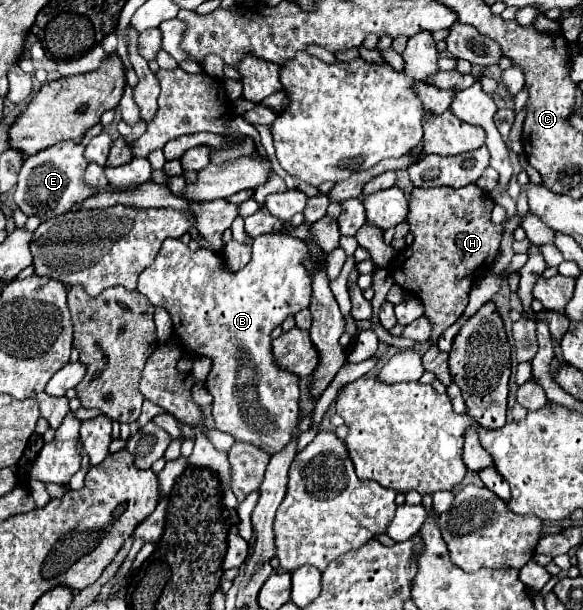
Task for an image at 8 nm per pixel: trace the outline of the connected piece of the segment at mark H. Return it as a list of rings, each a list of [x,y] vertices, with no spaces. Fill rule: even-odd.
[[[475,184],[465,188],[415,188],[407,214],[415,240],[397,254],[397,272],[393,272],[393,264],[389,268],[395,284],[415,294],[425,306],[425,316],[433,322],[431,348],[423,354],[423,368],[433,372],[445,386],[453,380],[447,368],[447,354],[437,348],[437,338],[463,314],[475,280],[491,270],[499,252],[503,226],[491,222],[491,210],[491,196]]]

